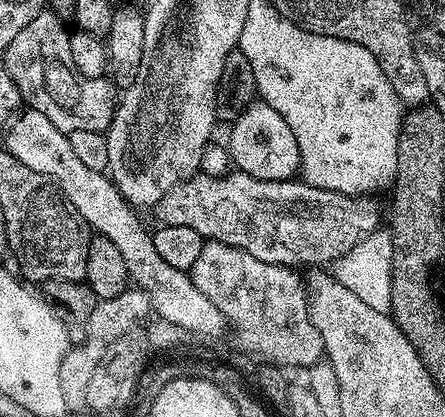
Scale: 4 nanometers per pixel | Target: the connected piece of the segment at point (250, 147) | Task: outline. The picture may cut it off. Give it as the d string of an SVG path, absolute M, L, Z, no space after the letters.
M257 102L231 121L232 133L226 139L226 147L235 171L254 179L290 180L299 173L300 151L294 142L294 133L286 126L286 118L274 110L274 106Z

